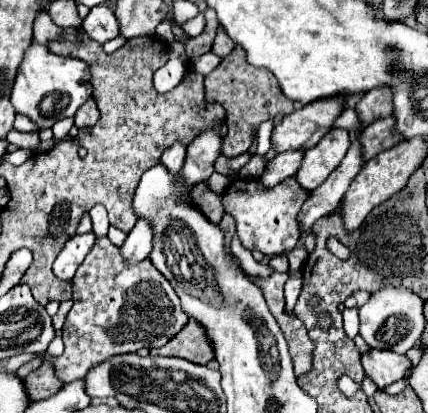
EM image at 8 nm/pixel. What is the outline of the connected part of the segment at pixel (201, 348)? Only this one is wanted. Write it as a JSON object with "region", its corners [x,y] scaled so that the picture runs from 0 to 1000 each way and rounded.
{"region":[[[439,772],[421,806],[411,806],[383,840],[350,845],[350,860],[402,860],[481,884],[500,869],[500,845],[486,811],[477,806],[477,792],[463,787],[453,772]]]}

